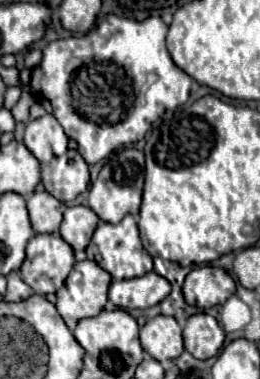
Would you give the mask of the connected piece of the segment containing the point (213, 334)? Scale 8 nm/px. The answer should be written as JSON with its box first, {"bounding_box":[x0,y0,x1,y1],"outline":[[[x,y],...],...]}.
{"bounding_box":[183,313,225,359],"outline":[[[195,313],[187,319],[183,327],[185,349],[197,359],[209,359],[219,353],[225,341],[225,333],[217,319],[207,313]]]}

